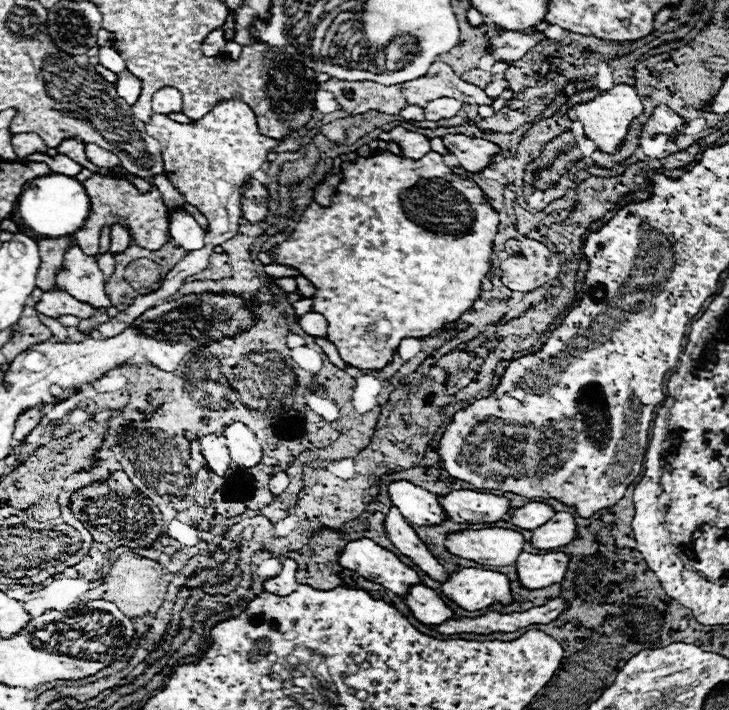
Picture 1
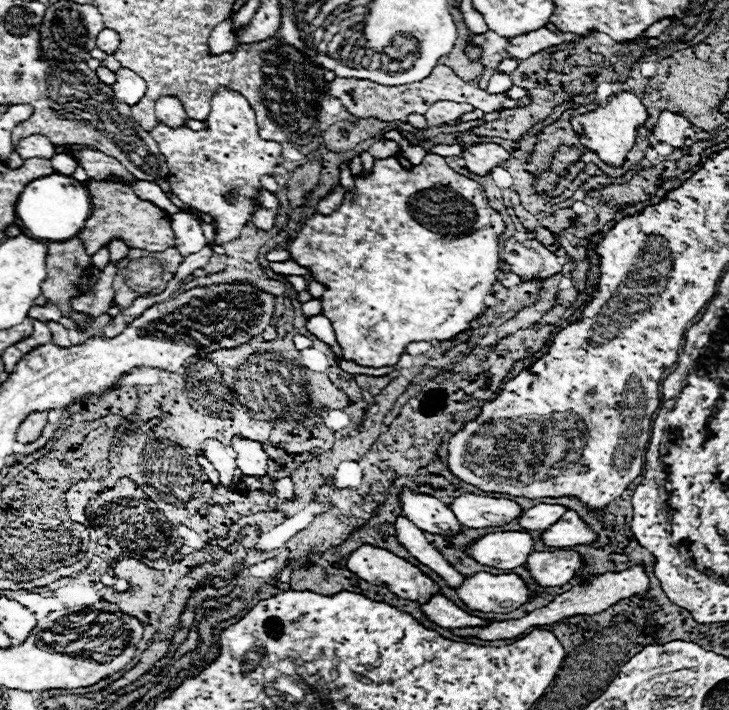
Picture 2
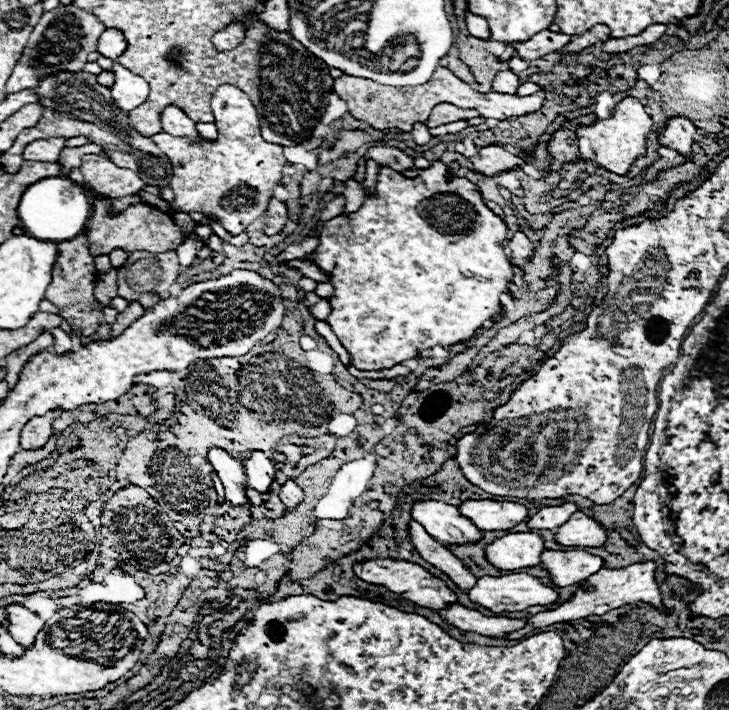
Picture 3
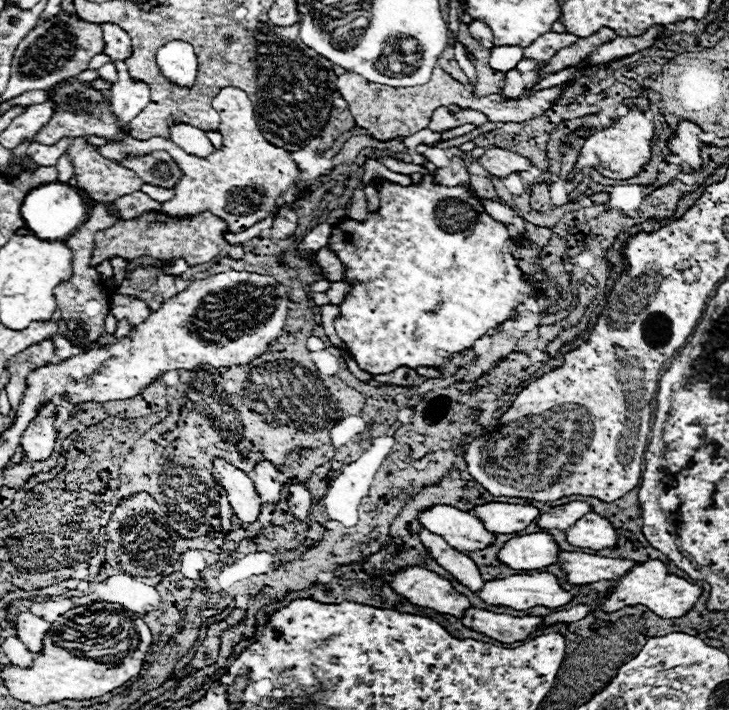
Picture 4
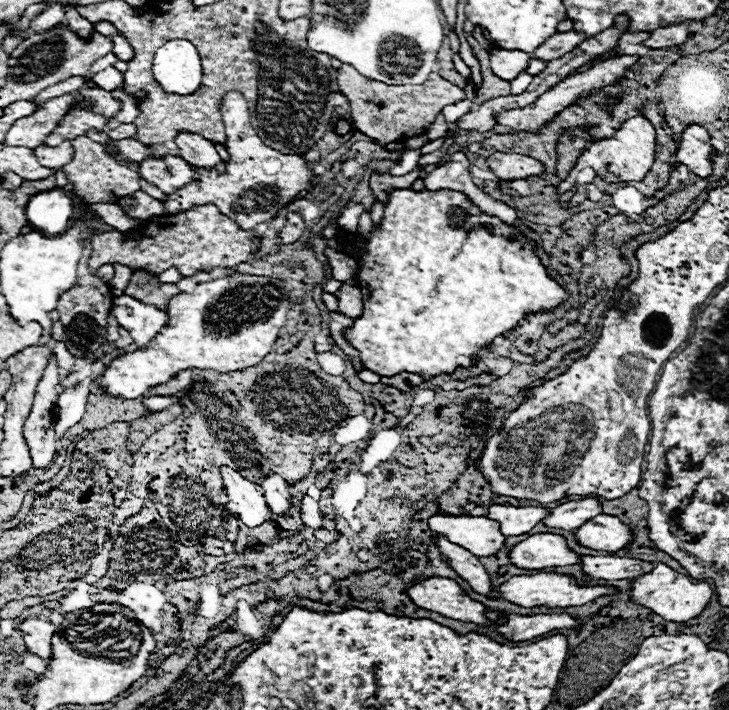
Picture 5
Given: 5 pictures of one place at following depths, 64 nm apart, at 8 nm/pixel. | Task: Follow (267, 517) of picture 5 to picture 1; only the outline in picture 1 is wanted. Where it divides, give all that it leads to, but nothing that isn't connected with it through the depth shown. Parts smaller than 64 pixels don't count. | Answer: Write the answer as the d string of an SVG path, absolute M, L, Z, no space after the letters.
M202 436L200 446L202 446L202 454L204 454L206 462L210 464L210 468L218 476L226 476L226 470L230 468L232 458L228 454L224 438L220 438L220 436Z

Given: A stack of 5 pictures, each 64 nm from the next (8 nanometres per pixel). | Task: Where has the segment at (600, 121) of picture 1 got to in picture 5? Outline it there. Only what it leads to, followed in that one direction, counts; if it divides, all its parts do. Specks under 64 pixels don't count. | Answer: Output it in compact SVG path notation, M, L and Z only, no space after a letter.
M634 116L622 124L622 128L616 130L616 134L610 140L600 140L592 144L578 160L574 172L572 172L572 182L574 176L582 168L592 168L604 182L640 182L652 168L656 158L656 132L654 126L642 118Z

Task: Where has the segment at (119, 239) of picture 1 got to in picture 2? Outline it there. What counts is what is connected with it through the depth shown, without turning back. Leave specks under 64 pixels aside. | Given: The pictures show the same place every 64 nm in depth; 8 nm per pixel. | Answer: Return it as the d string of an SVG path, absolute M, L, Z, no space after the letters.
M114 240L114 242L108 246L108 252L110 252L110 260L112 260L112 262L120 262L122 258L126 258L128 246L126 246L122 240Z

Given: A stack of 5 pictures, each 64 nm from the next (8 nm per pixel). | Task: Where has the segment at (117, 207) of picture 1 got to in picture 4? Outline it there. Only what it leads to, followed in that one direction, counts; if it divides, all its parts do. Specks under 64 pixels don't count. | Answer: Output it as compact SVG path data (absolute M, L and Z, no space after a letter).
M210 210L194 214L190 218L174 218L160 212L146 212L140 218L116 222L114 226L106 228L104 232L96 232L94 236L94 252L92 252L92 266L98 266L102 260L124 258L128 262L148 256L152 260L178 260L184 258L188 266L206 264L214 258L230 256L232 260L240 260L244 256L244 246L232 246L224 240L224 232L230 232L226 222L212 214Z

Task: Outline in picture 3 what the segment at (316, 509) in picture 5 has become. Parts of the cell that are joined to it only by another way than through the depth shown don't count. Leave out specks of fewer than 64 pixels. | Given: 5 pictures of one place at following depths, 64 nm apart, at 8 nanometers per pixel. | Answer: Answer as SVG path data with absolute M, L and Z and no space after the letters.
M288 480L286 484L282 484L278 496L286 504L286 508L296 508L304 500L304 490L294 480Z

